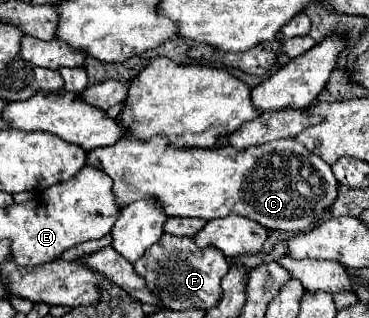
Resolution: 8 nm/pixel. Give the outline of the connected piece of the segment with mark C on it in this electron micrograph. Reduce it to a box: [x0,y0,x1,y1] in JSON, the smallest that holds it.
[87,137,339,233]

